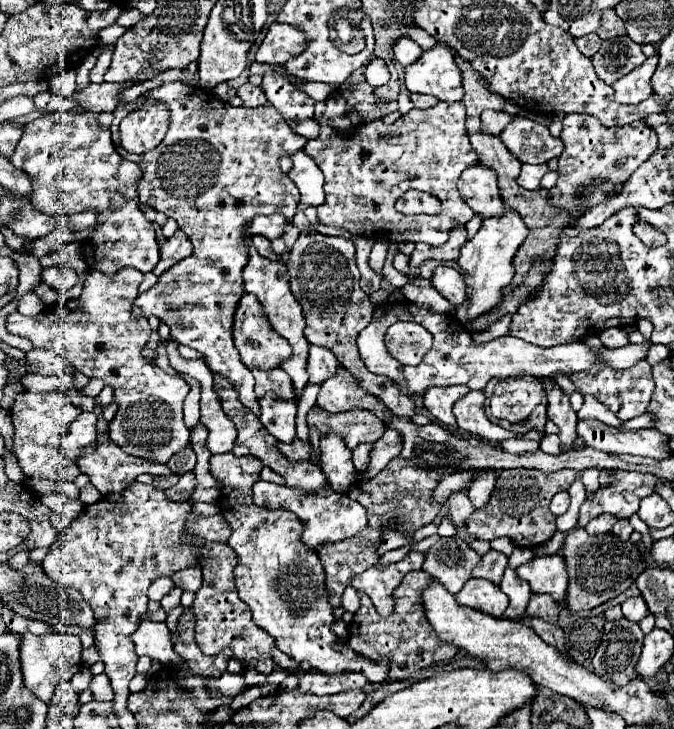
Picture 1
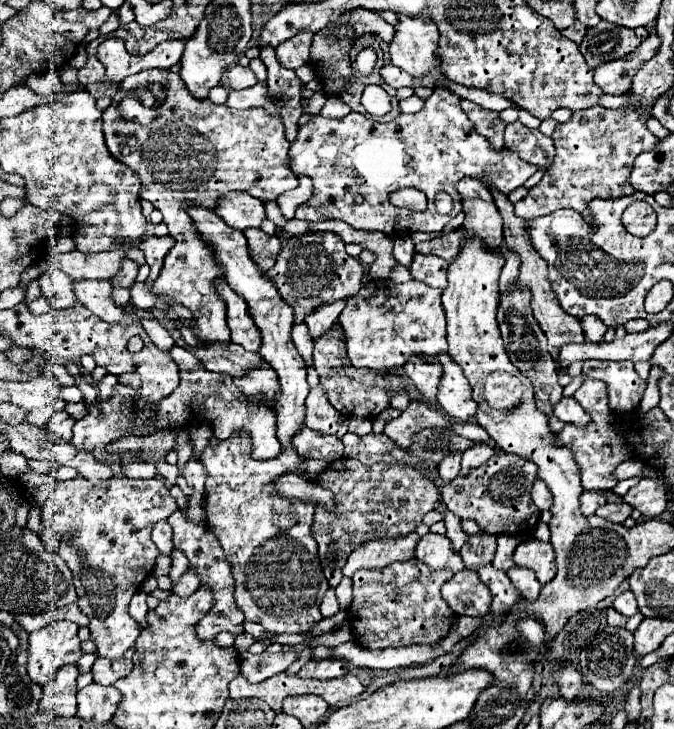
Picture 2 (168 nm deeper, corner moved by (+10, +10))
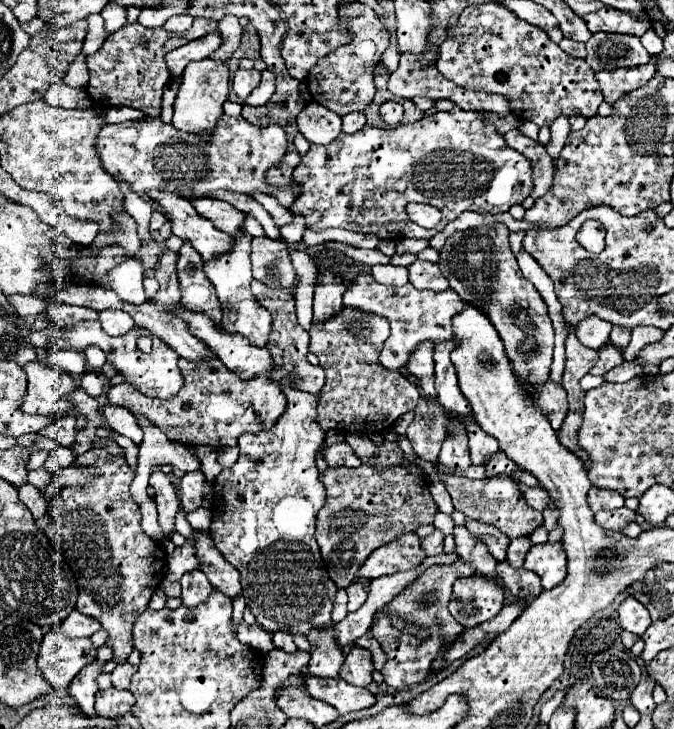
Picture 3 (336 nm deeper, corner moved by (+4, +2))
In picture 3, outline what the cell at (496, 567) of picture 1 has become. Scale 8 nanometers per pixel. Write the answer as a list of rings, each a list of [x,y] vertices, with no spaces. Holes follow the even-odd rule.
[[[466,520],[466,528],[470,534],[474,534],[476,540],[484,542],[488,546],[488,552],[498,560],[498,562],[504,562],[506,558],[506,548],[508,548],[508,538],[494,526],[490,524],[482,524],[482,522],[476,522],[476,520]]]

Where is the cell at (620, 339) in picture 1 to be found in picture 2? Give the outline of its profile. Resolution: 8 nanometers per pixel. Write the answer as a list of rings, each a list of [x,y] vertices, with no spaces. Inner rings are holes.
[[[584,316],[580,320],[580,324],[582,324],[584,336],[588,342],[600,342],[602,336],[606,334],[606,326],[602,324],[602,320],[598,316]]]

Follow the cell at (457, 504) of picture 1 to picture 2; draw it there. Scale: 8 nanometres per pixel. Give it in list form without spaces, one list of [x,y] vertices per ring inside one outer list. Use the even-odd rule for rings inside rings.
[[[456,452],[456,454],[450,454],[444,460],[440,460],[438,470],[440,470],[440,476],[444,476],[444,480],[452,480],[460,474],[460,458],[462,458],[462,454]]]

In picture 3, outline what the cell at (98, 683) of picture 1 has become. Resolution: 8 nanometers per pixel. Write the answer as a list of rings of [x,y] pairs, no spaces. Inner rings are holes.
[[[118,664],[114,668],[114,672],[110,674],[112,676],[112,686],[118,688],[118,690],[126,690],[130,686],[130,680],[132,680],[132,676],[134,676],[136,670],[138,668],[132,666],[132,664]]]

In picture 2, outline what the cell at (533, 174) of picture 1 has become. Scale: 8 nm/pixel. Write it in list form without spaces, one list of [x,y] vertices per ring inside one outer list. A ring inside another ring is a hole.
[[[436,88],[434,94],[426,100],[426,104],[424,104],[424,108],[422,108],[420,112],[416,112],[416,114],[400,114],[396,120],[392,120],[392,122],[388,122],[388,124],[382,124],[382,122],[376,122],[376,120],[368,120],[368,118],[364,118],[362,114],[356,114],[356,112],[350,112],[348,116],[344,116],[344,118],[340,118],[340,120],[328,120],[328,118],[318,116],[316,120],[310,120],[308,124],[300,126],[298,138],[296,138],[296,142],[290,146],[290,170],[292,170],[294,174],[306,174],[306,176],[312,178],[312,182],[314,182],[312,198],[296,210],[296,218],[298,218],[298,220],[308,220],[308,222],[320,222],[320,220],[332,220],[332,218],[334,218],[334,220],[342,220],[342,222],[350,224],[352,228],[364,228],[364,230],[378,230],[378,232],[384,232],[384,234],[390,236],[390,238],[408,236],[408,234],[412,234],[412,232],[434,232],[434,234],[438,234],[438,232],[442,232],[442,228],[462,210],[462,196],[460,196],[460,192],[456,190],[456,182],[458,182],[460,178],[464,178],[464,176],[478,178],[478,180],[482,180],[482,184],[486,184],[488,188],[496,188],[496,190],[500,190],[502,194],[510,194],[514,188],[522,186],[522,184],[536,172],[536,170],[532,168],[532,164],[524,162],[516,152],[512,152],[512,150],[508,150],[508,148],[494,150],[490,144],[482,144],[482,138],[484,138],[484,136],[480,136],[480,134],[474,130],[474,124],[468,120],[468,116],[466,116],[464,110],[460,108],[460,98],[458,98],[458,96],[452,96],[452,92],[448,92],[446,88]],[[400,188],[418,188],[418,190],[422,190],[428,198],[427,209],[424,210],[424,212],[408,212],[407,209],[392,206],[390,200],[388,200],[388,196],[390,196],[394,190],[400,190]],[[438,192],[446,192],[446,194],[450,194],[452,200],[454,200],[454,210],[448,215],[440,215],[436,212],[436,208],[434,208],[434,198],[436,198]]]

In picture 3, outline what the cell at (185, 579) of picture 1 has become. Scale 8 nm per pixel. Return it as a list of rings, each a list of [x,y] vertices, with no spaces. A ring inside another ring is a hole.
[[[154,470],[150,476],[150,486],[156,490],[156,506],[158,506],[158,524],[162,528],[164,540],[170,540],[174,534],[174,516],[180,510],[180,502],[176,496],[176,488],[162,470]]]

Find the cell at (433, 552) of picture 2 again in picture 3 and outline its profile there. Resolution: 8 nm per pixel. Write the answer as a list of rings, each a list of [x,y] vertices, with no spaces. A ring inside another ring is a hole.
[[[434,530],[432,536],[428,536],[428,538],[422,540],[422,550],[426,552],[426,556],[442,554],[442,538],[444,538],[444,534],[440,530]]]

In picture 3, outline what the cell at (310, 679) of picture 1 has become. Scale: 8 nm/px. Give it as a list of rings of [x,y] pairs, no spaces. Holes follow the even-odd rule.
[[[332,626],[326,628],[324,632],[310,632],[308,640],[320,640],[310,650],[312,658],[308,664],[308,672],[312,676],[320,676],[320,678],[338,678],[338,672],[344,664],[344,656],[340,652],[340,648],[326,642],[326,640],[334,640]]]

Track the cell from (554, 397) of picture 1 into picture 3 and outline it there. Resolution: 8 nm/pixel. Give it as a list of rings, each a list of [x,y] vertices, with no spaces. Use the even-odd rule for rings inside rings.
[[[502,222],[456,232],[440,250],[438,266],[450,280],[450,288],[458,292],[462,300],[482,308],[494,322],[494,328],[506,346],[506,356],[510,358],[514,372],[530,384],[542,386],[550,378],[554,328],[542,296],[518,268],[516,256],[508,244],[508,234],[510,230]],[[524,342],[532,342],[530,352],[522,350]]]

